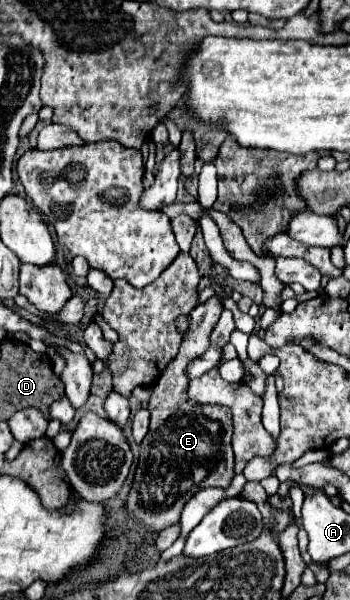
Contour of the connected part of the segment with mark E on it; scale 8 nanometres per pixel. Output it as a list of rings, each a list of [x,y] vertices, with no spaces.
[[[217,297],[195,307],[189,315],[189,331],[185,333],[183,345],[177,359],[169,365],[169,371],[159,379],[149,399],[151,427],[139,449],[139,463],[135,481],[127,497],[129,515],[151,531],[159,533],[173,521],[179,521],[183,505],[201,489],[231,485],[233,471],[233,449],[231,449],[231,409],[225,405],[201,405],[189,399],[185,377],[187,365],[203,355],[209,347],[209,335],[219,321],[223,307]]]

